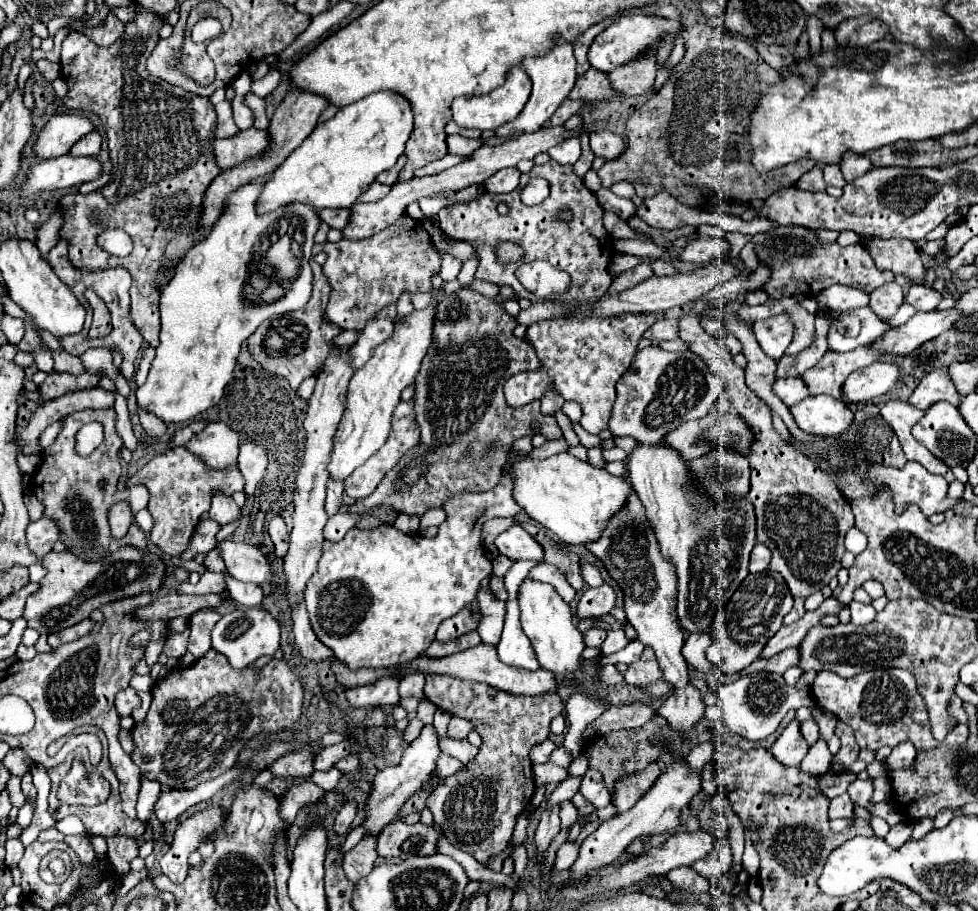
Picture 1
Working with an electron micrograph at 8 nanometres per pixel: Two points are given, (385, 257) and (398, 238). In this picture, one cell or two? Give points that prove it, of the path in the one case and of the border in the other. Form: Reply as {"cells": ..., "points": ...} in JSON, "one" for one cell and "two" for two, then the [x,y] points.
{"cells":"one","points":[[388,247]]}

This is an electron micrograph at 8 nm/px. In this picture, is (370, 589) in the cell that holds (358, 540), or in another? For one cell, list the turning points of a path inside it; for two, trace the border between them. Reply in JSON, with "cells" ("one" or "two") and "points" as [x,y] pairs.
{"cells":"one","points":[[373,577]]}

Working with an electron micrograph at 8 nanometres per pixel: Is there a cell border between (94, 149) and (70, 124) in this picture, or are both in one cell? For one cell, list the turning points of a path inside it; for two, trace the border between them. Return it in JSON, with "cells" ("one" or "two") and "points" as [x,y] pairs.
{"cells":"two","points":[[69,154],[74,143],[77,143],[84,135],[95,130]]}

